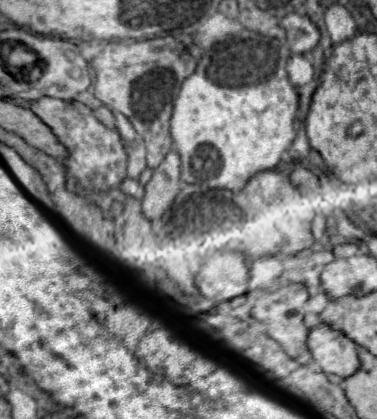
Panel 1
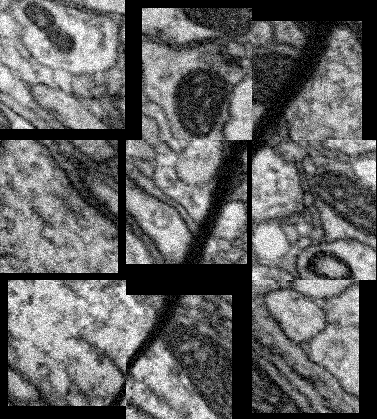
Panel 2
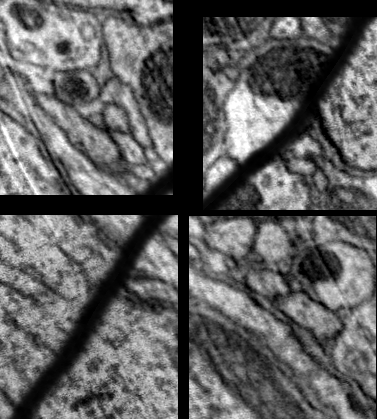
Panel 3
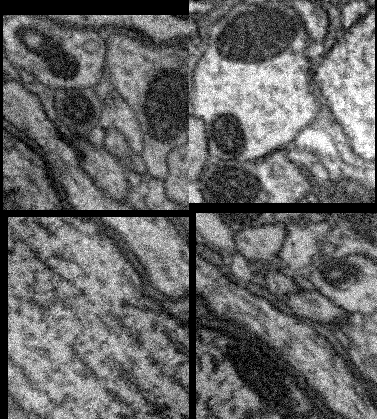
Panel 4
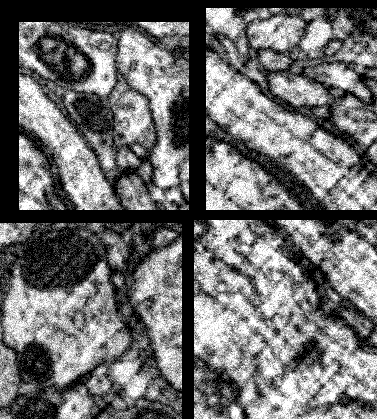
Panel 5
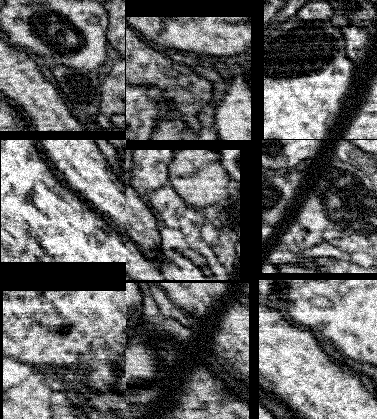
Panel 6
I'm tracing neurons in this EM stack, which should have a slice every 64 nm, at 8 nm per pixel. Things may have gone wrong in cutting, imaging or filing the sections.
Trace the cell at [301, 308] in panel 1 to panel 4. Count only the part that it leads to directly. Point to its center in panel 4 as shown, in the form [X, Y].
[279, 284]

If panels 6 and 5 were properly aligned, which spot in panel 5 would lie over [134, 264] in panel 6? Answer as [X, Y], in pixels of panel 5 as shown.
[314, 251]

